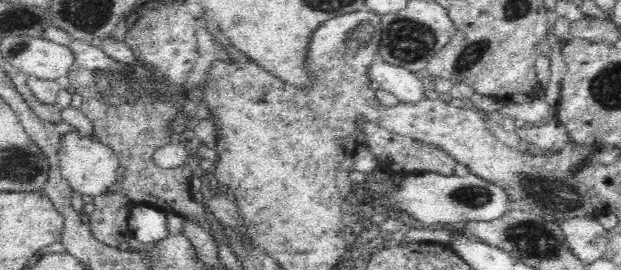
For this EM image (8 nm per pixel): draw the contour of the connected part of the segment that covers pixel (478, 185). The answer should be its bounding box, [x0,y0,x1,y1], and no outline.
[389,172,513,227]

